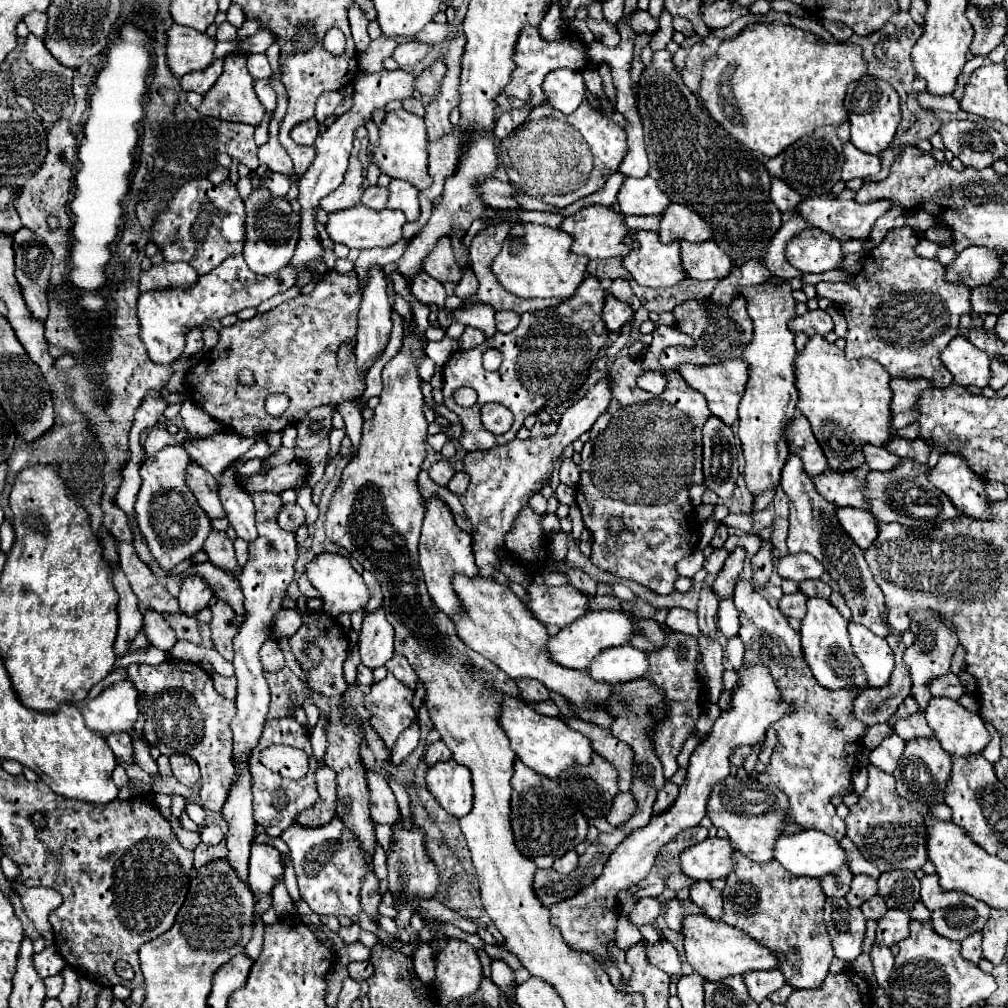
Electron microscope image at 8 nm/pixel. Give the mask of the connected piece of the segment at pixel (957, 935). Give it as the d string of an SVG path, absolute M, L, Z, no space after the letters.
M936 874L924 876L920 884L922 884L922 892L920 892L922 902L930 910L930 920L932 920L932 926L938 934L942 934L950 940L962 942L972 932L980 932L984 928L984 924L988 922L990 908L984 902L978 902L976 898L972 898L968 894L962 894L962 892L942 892Z

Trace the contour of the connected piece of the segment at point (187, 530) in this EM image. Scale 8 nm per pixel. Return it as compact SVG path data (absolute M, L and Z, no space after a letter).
M166 446L142 464L142 488L136 498L136 520L150 552L162 570L172 570L186 558L192 558L204 548L212 532L206 512L196 504L192 490L186 486L186 470L190 464L188 452L182 446Z

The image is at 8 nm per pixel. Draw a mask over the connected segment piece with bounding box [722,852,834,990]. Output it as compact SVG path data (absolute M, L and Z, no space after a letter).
M736 852L736 870L726 878L722 896L722 922L748 932L752 938L774 950L782 950L780 972L792 988L820 988L828 976L834 950L822 918L826 896L818 878L792 876L790 872L784 872L784 866L776 864L776 860L758 864Z

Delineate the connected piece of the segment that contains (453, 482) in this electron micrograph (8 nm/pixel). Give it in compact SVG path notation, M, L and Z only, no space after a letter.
M460 471L456 472L456 474L453 476L453 478L450 480L446 487L453 494L461 496L466 491L468 484L469 484L468 474L464 471Z

